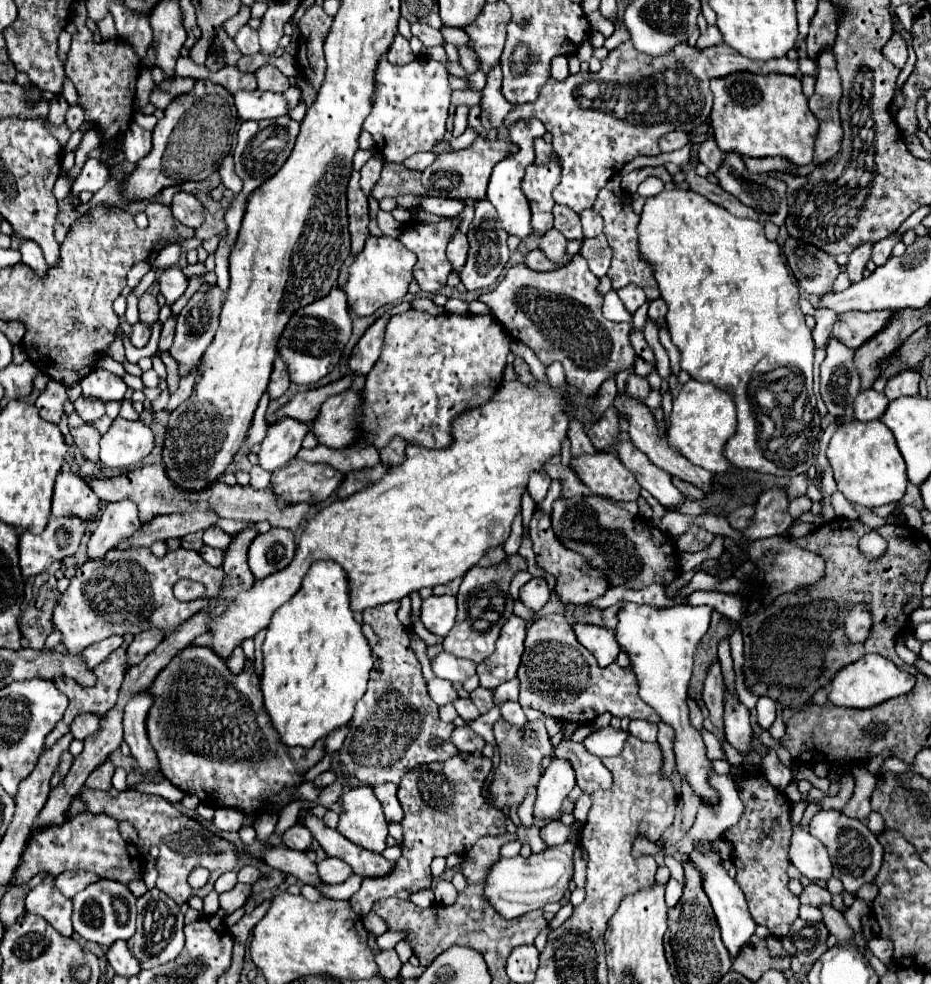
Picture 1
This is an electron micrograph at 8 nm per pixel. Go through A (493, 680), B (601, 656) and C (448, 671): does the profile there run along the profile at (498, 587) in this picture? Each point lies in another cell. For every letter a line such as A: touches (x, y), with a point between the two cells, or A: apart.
A: touches (496, 640)
B: apart
C: touches (460, 657)

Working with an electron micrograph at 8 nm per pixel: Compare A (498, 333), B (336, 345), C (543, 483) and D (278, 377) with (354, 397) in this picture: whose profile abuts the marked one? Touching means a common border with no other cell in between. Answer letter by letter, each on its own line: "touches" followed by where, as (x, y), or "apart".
A: touches (359, 413)
B: apart
C: apart
D: apart

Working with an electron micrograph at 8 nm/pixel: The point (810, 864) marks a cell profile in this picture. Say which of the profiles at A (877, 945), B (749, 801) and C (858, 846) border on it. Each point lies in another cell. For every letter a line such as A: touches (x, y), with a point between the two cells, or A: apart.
A: apart
B: touches (788, 848)
C: touches (825, 848)

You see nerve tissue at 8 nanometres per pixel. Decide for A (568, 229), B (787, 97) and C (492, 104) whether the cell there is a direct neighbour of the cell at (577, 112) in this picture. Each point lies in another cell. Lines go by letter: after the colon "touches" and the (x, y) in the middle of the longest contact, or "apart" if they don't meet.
A: touches (567, 206)
B: touches (736, 72)
C: touches (507, 115)

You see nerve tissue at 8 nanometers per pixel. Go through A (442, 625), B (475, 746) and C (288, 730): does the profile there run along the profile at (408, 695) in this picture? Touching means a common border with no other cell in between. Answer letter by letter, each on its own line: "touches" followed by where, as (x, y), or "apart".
A: apart
B: touches (451, 742)
C: touches (366, 684)

